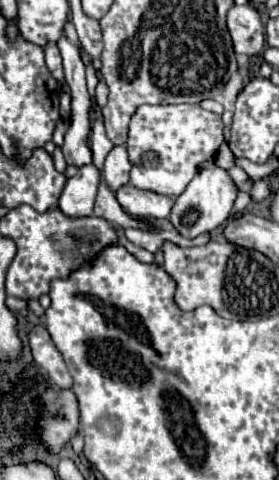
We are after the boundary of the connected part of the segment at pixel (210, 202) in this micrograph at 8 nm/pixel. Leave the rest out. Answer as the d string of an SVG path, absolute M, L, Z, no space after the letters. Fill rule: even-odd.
M204 161L198 167L196 177L190 181L186 191L176 197L176 203L170 213L170 221L182 237L194 239L194 237L198 237L202 233L210 233L218 225L222 225L230 217L234 199L236 199L236 183L232 181L230 173L220 169L214 161Z

